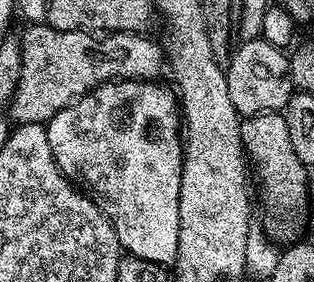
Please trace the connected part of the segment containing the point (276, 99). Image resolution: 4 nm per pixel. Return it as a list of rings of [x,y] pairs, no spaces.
[[[263,38],[241,43],[238,48],[228,56],[225,67],[227,93],[231,93],[231,105],[235,105],[238,115],[248,117],[268,111],[284,112],[288,99],[295,92],[293,76],[289,73],[290,56]]]

